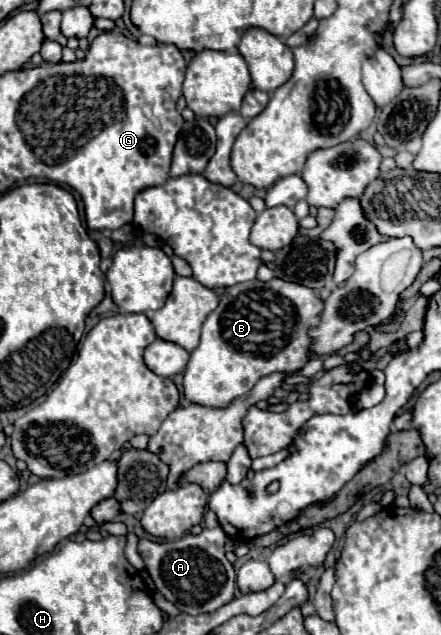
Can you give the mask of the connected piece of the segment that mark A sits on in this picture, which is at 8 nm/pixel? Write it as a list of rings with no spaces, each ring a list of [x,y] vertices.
[[[220,527],[204,529],[200,535],[186,535],[176,541],[138,541],[138,553],[146,563],[146,571],[152,577],[156,591],[174,603],[182,613],[200,615],[212,613],[226,605],[234,597],[236,573],[232,563],[224,555],[226,533]]]

